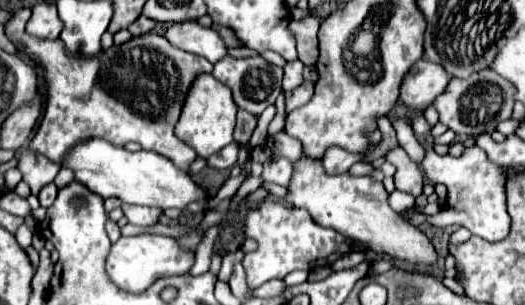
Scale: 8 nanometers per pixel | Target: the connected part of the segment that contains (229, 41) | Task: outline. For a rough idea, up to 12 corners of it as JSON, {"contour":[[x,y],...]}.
{"contour":[[212,25],[228,47],[242,47],[230,29],[222,25]]}

